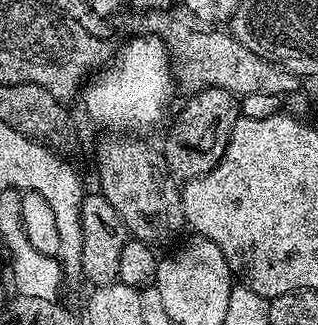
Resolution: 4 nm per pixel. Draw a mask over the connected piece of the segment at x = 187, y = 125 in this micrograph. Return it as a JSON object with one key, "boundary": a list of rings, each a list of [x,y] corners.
{"boundary":[[[204,88],[200,92],[193,93],[187,100],[190,101],[178,112],[178,121],[170,128],[170,137],[160,144],[160,151],[166,160],[167,168],[179,182],[207,176],[222,161],[232,130],[240,119],[239,97],[223,88]]]}

